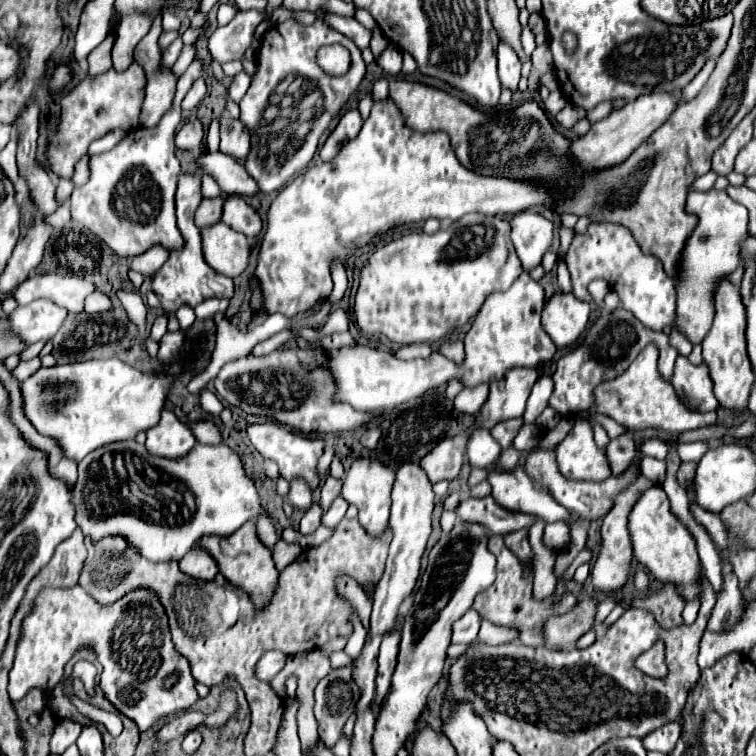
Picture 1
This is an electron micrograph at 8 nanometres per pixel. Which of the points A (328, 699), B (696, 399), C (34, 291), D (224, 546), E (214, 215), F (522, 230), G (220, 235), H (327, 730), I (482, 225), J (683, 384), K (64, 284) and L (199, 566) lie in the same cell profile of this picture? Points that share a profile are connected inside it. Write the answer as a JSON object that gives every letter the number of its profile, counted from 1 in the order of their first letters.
{"A":1,"B":2,"C":3,"D":4,"E":5,"F":6,"G":7,"H":1,"I":8,"J":2,"K":3,"L":9}

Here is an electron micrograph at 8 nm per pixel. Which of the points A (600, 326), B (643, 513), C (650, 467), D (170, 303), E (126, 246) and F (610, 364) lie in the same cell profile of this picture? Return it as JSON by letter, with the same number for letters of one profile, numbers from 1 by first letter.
{"A":1,"B":2,"C":3,"D":4,"E":5,"F":1}

